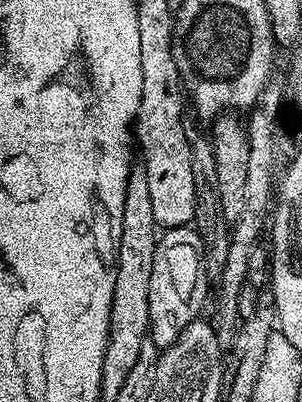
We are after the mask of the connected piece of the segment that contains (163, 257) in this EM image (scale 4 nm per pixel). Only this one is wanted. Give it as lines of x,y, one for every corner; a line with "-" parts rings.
192,226
170,227
158,238
155,249
155,265
151,265
151,289
149,290
149,333
148,338
159,349
164,349
172,345
202,314
201,310
206,310
205,294
211,291
211,280
205,274
205,256
201,246
201,235

